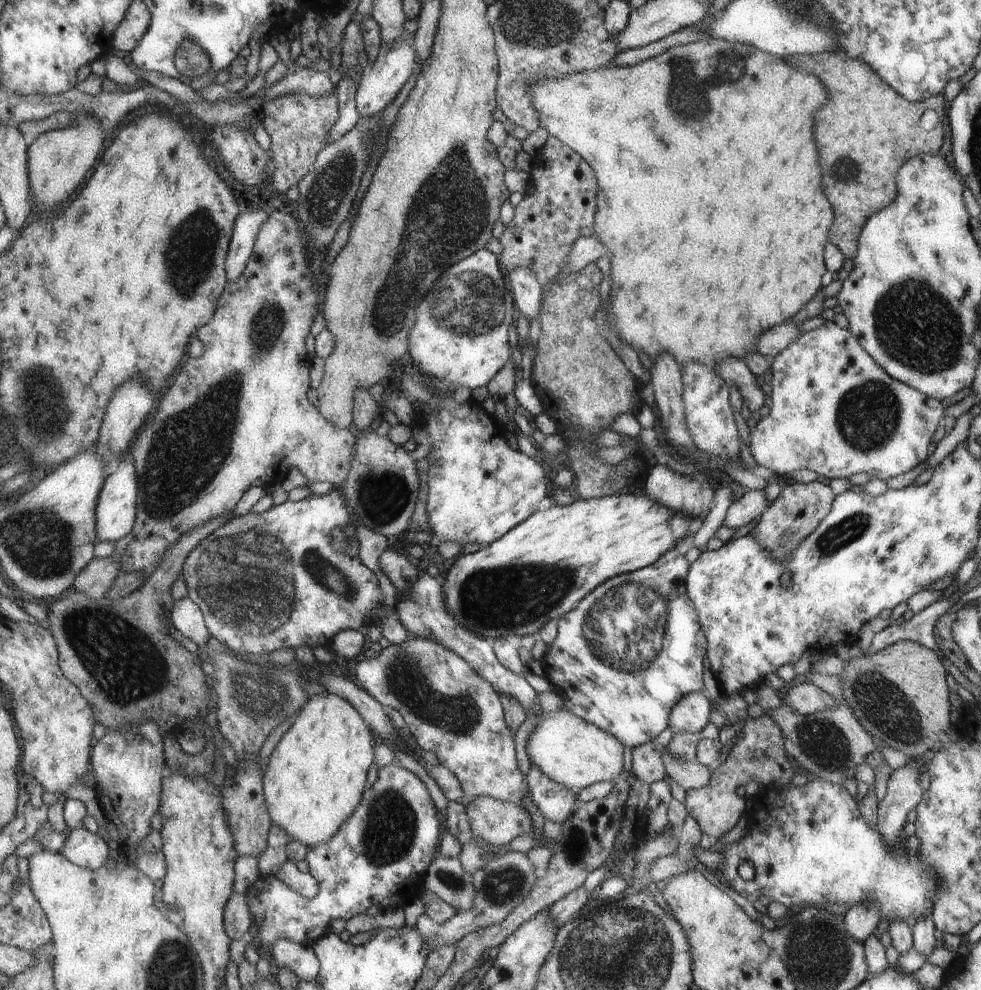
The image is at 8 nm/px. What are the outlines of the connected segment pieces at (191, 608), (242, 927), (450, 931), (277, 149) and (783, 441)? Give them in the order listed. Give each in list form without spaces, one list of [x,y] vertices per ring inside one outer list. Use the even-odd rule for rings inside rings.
[[[189,596],[175,602],[175,608],[171,610],[171,622],[183,636],[187,636],[199,646],[207,644],[209,636],[213,636],[201,606],[195,604],[195,600],[191,600]]]
[[[235,894],[231,898],[231,902],[227,904],[227,912],[225,912],[227,934],[233,940],[239,940],[249,932],[253,922],[255,922],[255,914],[251,910],[249,896],[247,894]]]
[[[507,852],[505,856],[489,862],[483,870],[479,870],[475,874],[475,886],[477,886],[479,894],[475,898],[475,910],[473,912],[461,912],[461,914],[453,916],[451,920],[447,920],[445,924],[439,924],[429,914],[423,914],[417,920],[415,928],[423,934],[425,942],[431,948],[431,952],[437,950],[437,948],[455,946],[457,942],[461,942],[465,936],[469,936],[473,932],[481,932],[481,930],[491,928],[495,924],[503,924],[503,920],[507,920],[507,916],[511,916],[511,912],[525,902],[525,898],[531,894],[533,886],[537,884],[539,876],[541,876],[539,868],[535,868],[531,864],[527,854]]]
[[[337,88],[333,94],[327,94],[327,96],[295,92],[267,102],[261,110],[263,110],[263,128],[271,138],[271,150],[273,150],[275,176],[271,184],[281,194],[295,184],[299,186],[303,178],[313,170],[319,154],[325,150],[327,146],[325,138],[341,118],[339,92]]]
[[[823,322],[815,330],[797,336],[793,344],[771,358],[771,368],[773,376],[767,380],[771,384],[771,392],[767,396],[769,414],[749,432],[747,448],[755,466],[763,466],[779,478],[793,470],[809,468],[827,480],[847,480],[857,472],[869,474],[877,480],[887,480],[909,472],[929,458],[929,440],[943,414],[941,402],[891,378],[849,330],[839,328],[833,322]]]

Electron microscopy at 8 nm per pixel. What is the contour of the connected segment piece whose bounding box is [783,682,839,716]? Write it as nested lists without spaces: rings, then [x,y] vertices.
[[[807,682],[807,684],[795,684],[783,704],[789,704],[791,708],[795,708],[799,714],[813,714],[813,712],[823,712],[825,708],[835,708],[839,700],[835,700],[831,694],[827,694],[825,690],[817,688],[815,684]]]

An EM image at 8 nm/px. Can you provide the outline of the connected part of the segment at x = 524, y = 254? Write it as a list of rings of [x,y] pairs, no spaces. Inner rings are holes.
[[[549,136],[539,152],[543,166],[537,166],[533,170],[537,190],[521,200],[521,204],[515,208],[513,220],[503,228],[503,236],[499,238],[503,252],[499,258],[507,272],[513,272],[521,266],[533,268],[543,286],[549,288],[571,264],[577,230],[583,226],[595,226],[593,214],[597,212],[599,184],[591,164],[587,164],[587,160],[583,160],[557,136]]]

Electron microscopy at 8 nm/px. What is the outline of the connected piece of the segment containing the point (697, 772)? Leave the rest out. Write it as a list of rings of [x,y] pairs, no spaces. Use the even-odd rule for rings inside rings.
[[[669,744],[665,746],[661,760],[663,760],[663,766],[665,766],[665,774],[675,784],[683,786],[687,792],[697,790],[697,788],[705,788],[707,782],[711,780],[711,772],[707,770],[707,766],[699,764],[697,760],[687,762],[687,760],[675,758],[673,754],[669,754]]]

